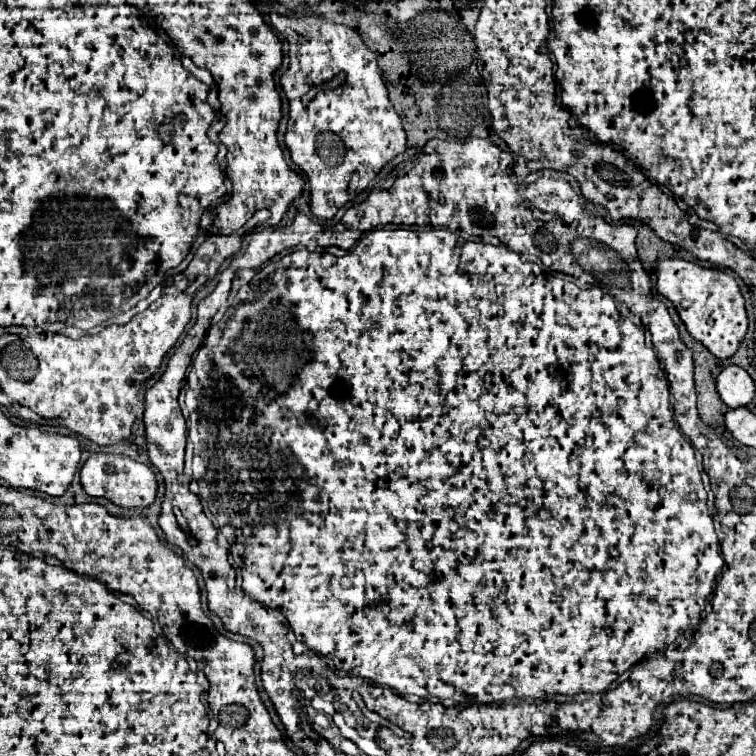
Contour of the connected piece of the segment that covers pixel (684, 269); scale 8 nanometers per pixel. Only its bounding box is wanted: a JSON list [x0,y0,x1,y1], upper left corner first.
[656,258,748,360]

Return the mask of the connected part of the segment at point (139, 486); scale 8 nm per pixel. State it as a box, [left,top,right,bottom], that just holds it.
[82,454,158,508]

